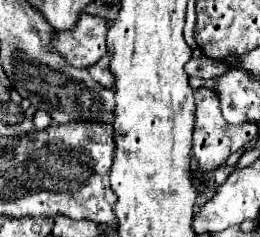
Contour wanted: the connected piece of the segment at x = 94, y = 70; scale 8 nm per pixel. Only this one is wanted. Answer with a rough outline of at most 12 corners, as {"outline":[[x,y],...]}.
{"outline":[[104,55],[86,71],[102,87],[114,87],[110,57]]}

